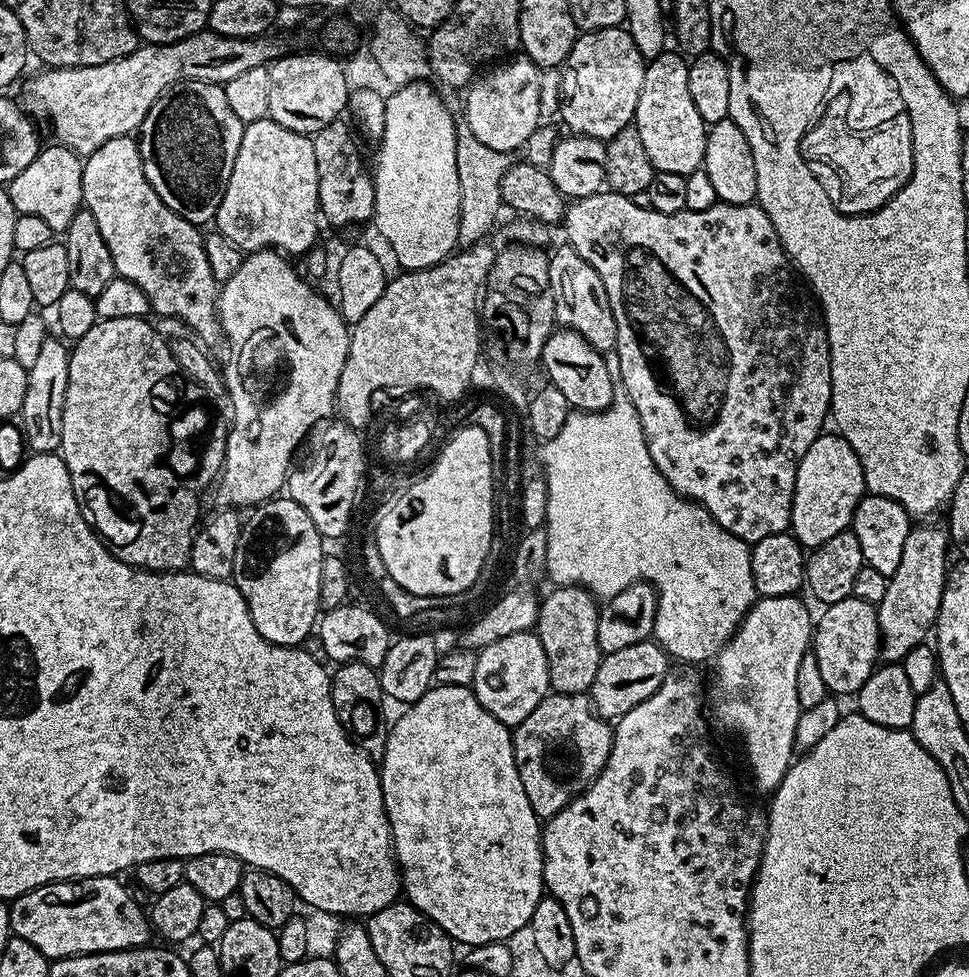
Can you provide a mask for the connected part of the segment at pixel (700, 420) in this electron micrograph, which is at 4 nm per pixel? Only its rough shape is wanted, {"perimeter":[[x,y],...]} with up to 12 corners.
{"perimeter":[[601,190],[658,470],[749,546],[792,527],[827,327],[759,204]]}

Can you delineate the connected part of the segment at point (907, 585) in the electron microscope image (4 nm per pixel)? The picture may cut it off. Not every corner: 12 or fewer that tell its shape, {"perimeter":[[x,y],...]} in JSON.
{"perimeter":[[943,523],[909,527],[876,605],[880,660],[933,635],[948,581]]}

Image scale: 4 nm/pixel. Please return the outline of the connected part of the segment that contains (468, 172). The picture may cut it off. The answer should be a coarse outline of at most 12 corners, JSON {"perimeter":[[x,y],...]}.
{"perimeter":[[456,122],[461,245],[488,238],[502,208],[505,152]]}

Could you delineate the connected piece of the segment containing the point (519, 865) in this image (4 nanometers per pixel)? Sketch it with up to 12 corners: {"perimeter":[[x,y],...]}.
{"perimeter":[[436,684],[380,785],[402,892],[457,945],[546,894],[509,725]]}

